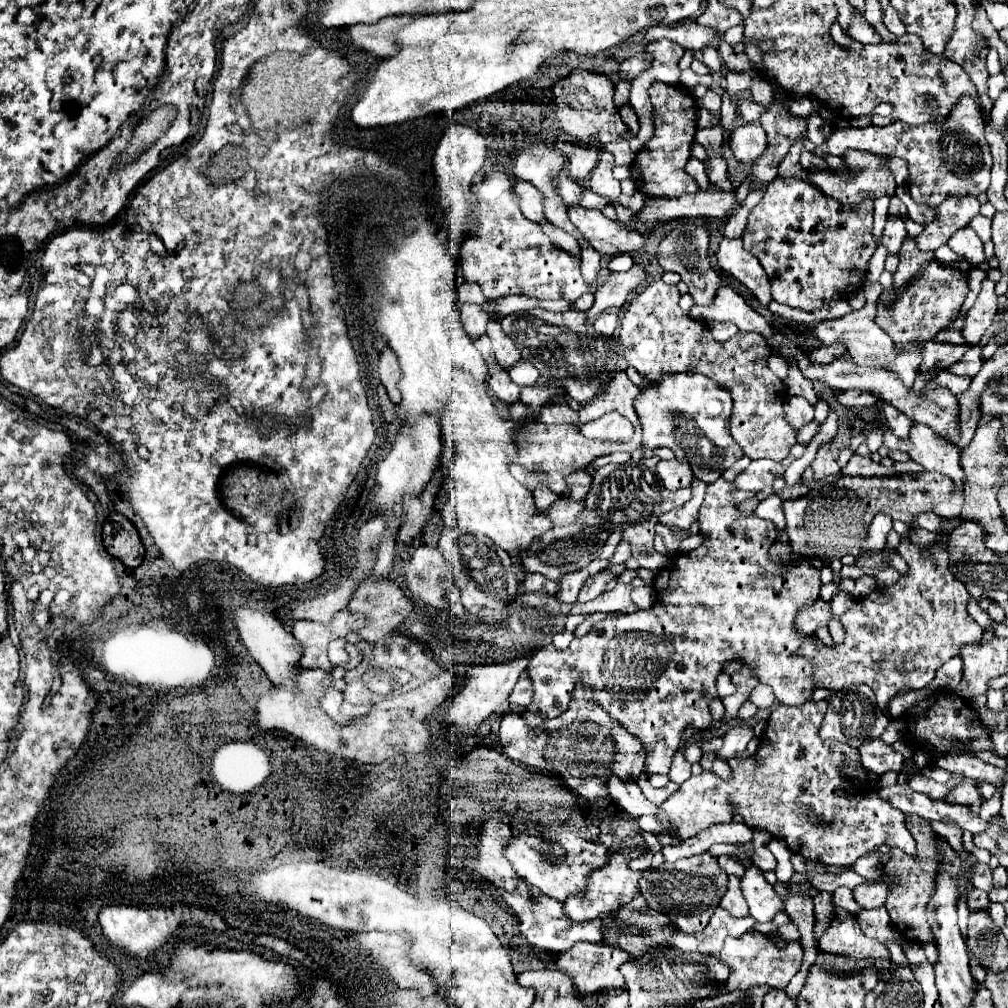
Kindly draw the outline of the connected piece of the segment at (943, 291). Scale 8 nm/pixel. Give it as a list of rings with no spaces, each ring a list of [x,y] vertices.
[[[936,258],[930,260],[928,264],[924,264],[920,268],[920,274],[916,274],[916,278],[912,278],[912,282],[908,282],[908,286],[904,286],[904,290],[896,290],[896,302],[892,302],[892,306],[886,307],[880,300],[876,304],[876,324],[886,330],[886,334],[896,342],[898,348],[902,348],[902,356],[896,356],[896,364],[894,364],[894,372],[904,378],[906,386],[914,382],[914,376],[920,368],[920,350],[914,348],[914,340],[922,338],[922,340],[932,340],[932,336],[944,328],[948,328],[954,318],[958,316],[968,292],[970,292],[970,284],[968,284],[970,276],[968,272],[954,268],[950,264],[938,262]]]

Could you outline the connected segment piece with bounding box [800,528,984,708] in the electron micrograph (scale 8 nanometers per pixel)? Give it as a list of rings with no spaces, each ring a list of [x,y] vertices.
[[[936,530],[936,538],[930,544],[918,546],[908,536],[900,538],[898,552],[908,564],[908,574],[902,574],[898,582],[890,586],[882,586],[872,590],[868,596],[856,598],[854,606],[842,614],[840,622],[846,630],[844,642],[836,642],[834,646],[822,644],[818,636],[808,636],[808,642],[800,648],[800,656],[808,658],[812,666],[816,666],[816,678],[820,678],[820,688],[828,690],[840,690],[840,688],[854,688],[860,684],[866,684],[874,690],[878,698],[878,706],[886,708],[890,698],[896,696],[900,690],[918,690],[924,688],[936,674],[936,670],[948,662],[950,658],[958,656],[960,648],[964,644],[978,642],[982,638],[982,628],[974,622],[974,618],[968,614],[968,600],[970,594],[966,586],[952,576],[948,570],[948,542],[950,542],[950,530]]]

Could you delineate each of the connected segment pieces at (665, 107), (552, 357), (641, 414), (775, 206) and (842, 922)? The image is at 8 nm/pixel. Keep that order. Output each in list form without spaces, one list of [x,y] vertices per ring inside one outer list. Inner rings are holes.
[[[654,82],[648,90],[648,96],[654,106],[654,136],[642,146],[632,162],[632,180],[638,192],[644,196],[680,196],[682,192],[700,190],[696,180],[684,170],[690,158],[690,144],[696,134],[696,118],[692,108],[696,106],[696,100],[690,92],[664,82]]]
[[[532,308],[522,314],[510,314],[502,320],[504,332],[520,344],[522,358],[530,360],[540,374],[560,382],[566,386],[568,396],[580,404],[590,402],[598,396],[606,382],[612,378],[612,372],[624,370],[628,364],[624,362],[624,350],[620,350],[620,342],[612,336],[600,336],[586,322],[584,312],[568,310],[562,314],[554,314],[542,308]]]
[[[702,374],[666,376],[640,388],[640,394],[636,396],[636,414],[644,428],[642,444],[646,448],[672,448],[676,458],[688,462],[694,476],[706,484],[720,478],[732,460],[742,458],[742,450],[728,430],[732,398],[728,390]],[[704,448],[710,448],[712,456],[708,456]]]
[[[776,178],[768,184],[760,204],[750,212],[742,240],[744,248],[752,252],[764,266],[768,280],[772,282],[772,298],[790,308],[814,312],[818,308],[830,308],[828,302],[834,298],[848,298],[852,292],[860,290],[862,282],[866,280],[868,260],[876,250],[876,240],[872,234],[872,212],[874,208],[868,198],[856,206],[844,206],[810,182]]]
[[[834,906],[834,918],[830,922],[830,928],[824,930],[818,944],[824,952],[844,954],[852,960],[884,958],[884,944],[866,938],[866,934],[862,932],[860,924],[852,918],[852,914],[840,906]]]

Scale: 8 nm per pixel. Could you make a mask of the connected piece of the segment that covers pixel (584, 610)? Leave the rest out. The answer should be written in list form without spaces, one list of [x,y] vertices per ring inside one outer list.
[[[618,584],[614,590],[604,592],[598,600],[586,603],[575,602],[572,612],[574,614],[591,614],[596,611],[614,612],[614,610],[624,610],[630,606],[630,584]]]

